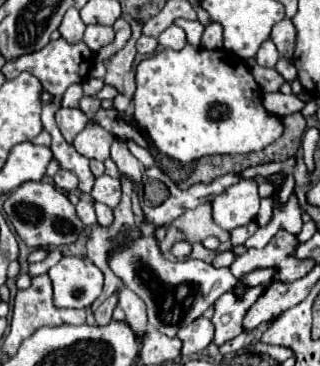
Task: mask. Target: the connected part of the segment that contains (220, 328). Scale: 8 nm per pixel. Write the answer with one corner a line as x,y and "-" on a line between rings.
251,286
243,298
235,298
235,294
227,292
215,302
215,316
213,326
215,326
215,344
221,346
227,340
233,340
237,334
243,332
243,316
251,308
251,304
263,294
263,286

